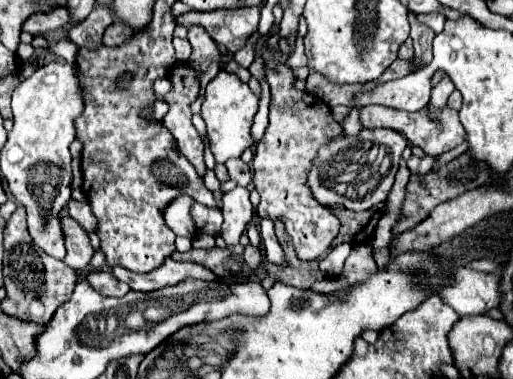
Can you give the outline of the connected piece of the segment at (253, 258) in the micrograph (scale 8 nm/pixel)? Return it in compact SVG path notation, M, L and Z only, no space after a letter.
M252 244L246 246L246 254L244 254L244 258L246 258L246 264L248 264L250 270L256 270L256 268L260 266L260 262L262 262L262 254L260 254Z

